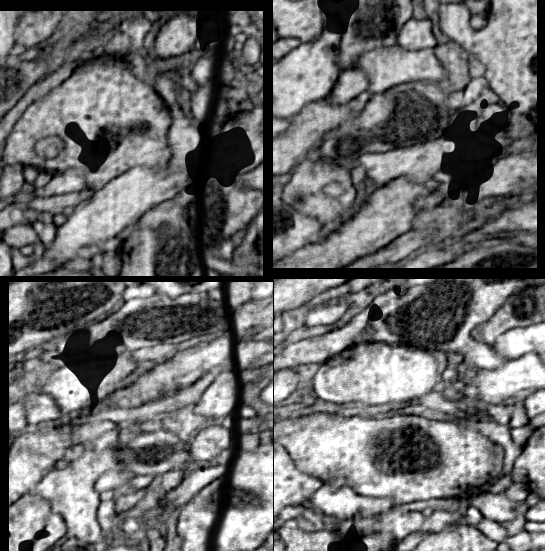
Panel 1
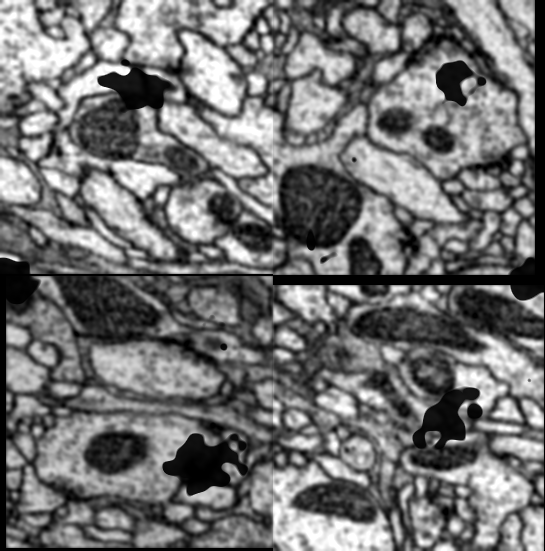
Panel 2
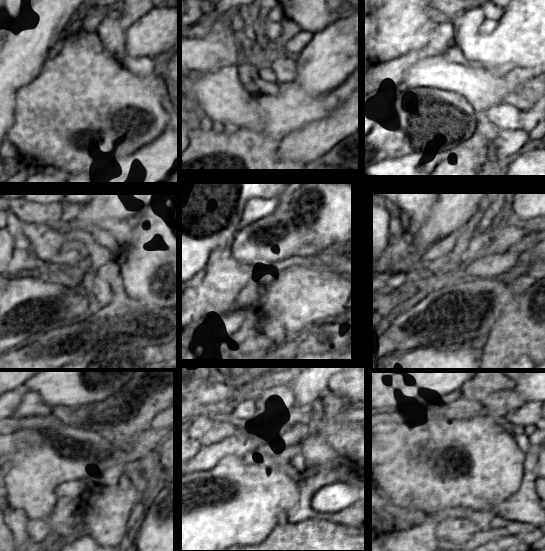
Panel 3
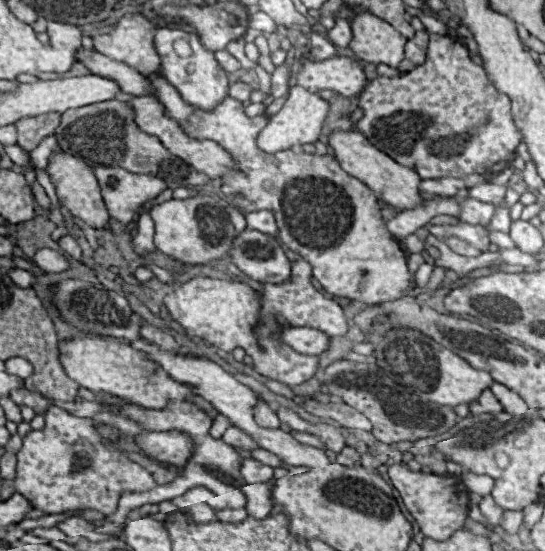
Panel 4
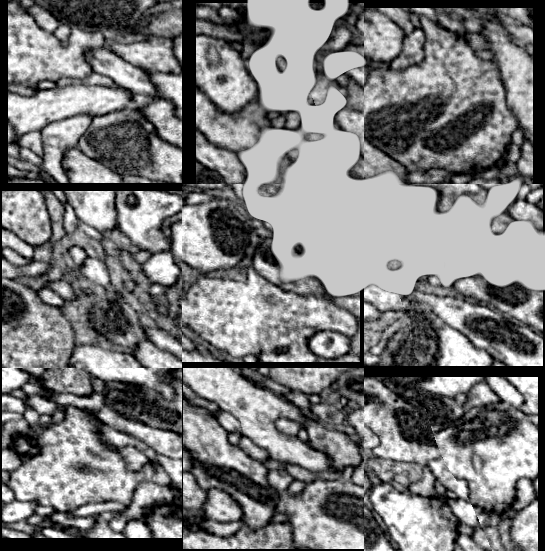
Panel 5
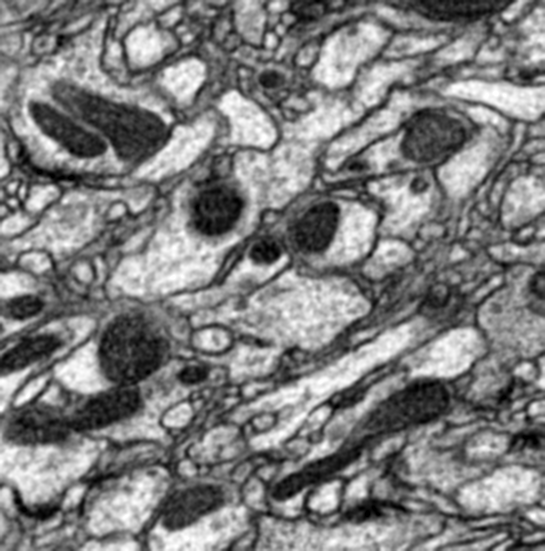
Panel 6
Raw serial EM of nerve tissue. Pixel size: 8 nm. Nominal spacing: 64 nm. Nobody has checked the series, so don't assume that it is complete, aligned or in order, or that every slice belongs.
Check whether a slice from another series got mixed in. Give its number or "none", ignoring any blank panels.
none

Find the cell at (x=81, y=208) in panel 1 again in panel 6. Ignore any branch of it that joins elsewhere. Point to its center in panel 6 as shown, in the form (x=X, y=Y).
(x=189, y=140)

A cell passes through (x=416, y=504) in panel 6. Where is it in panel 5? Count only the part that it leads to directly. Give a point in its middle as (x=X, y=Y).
(x=90, y=510)

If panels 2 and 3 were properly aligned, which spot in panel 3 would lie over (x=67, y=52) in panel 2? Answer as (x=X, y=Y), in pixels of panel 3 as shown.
(x=478, y=45)

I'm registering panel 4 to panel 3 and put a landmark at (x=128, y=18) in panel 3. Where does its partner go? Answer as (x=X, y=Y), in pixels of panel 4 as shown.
(x=399, y=25)

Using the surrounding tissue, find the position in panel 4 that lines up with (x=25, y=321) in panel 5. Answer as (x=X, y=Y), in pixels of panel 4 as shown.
(x=7, y=306)

